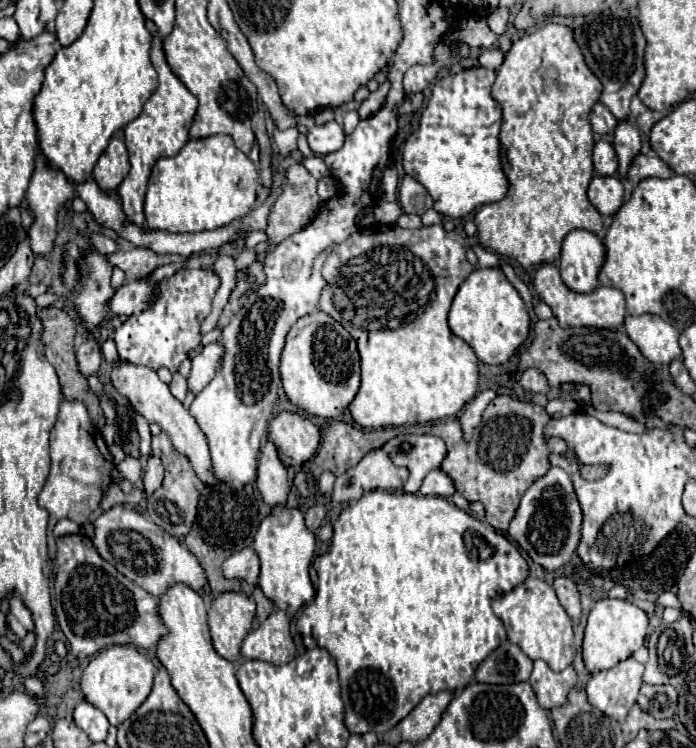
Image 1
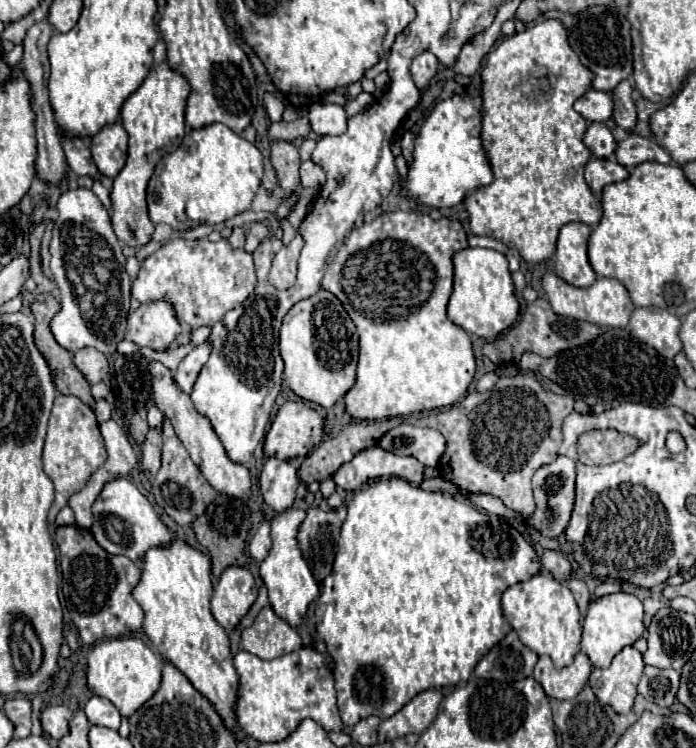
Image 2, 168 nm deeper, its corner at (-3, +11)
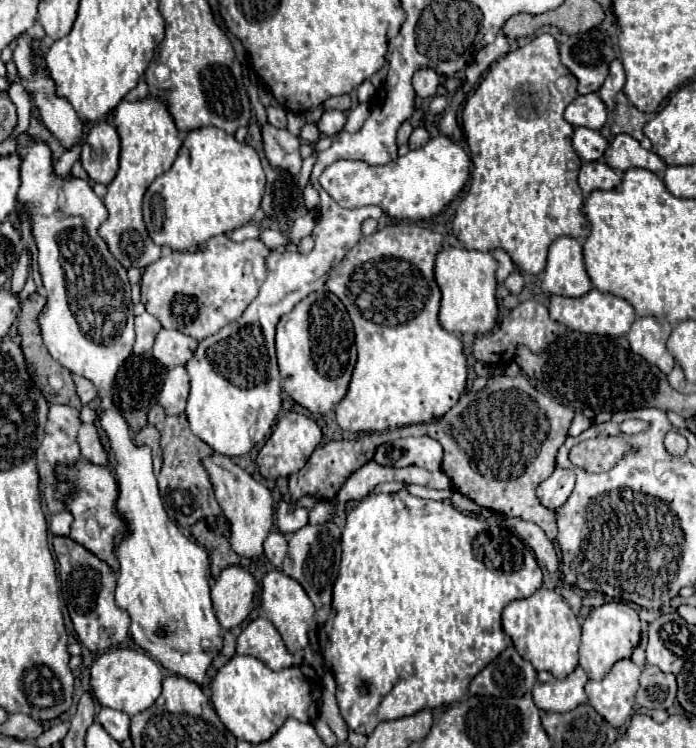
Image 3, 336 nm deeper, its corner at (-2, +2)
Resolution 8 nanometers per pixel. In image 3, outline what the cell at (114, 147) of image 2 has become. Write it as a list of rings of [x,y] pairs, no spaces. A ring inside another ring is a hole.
[[[97,122],[81,148],[81,164],[91,182],[109,184],[119,168],[119,136],[107,122]]]

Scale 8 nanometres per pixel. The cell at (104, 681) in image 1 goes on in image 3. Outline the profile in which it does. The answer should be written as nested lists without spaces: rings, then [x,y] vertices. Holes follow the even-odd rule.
[[[131,648],[107,650],[91,666],[91,688],[99,704],[113,710],[121,710],[129,716],[135,716],[145,708],[153,706],[153,702],[161,694],[161,680],[163,674],[157,662],[153,662],[145,652],[137,652]]]

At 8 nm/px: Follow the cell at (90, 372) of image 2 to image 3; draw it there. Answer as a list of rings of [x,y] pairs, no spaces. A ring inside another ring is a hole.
[[[73,376],[73,380],[75,380],[75,388],[77,388],[81,404],[89,404],[97,396],[95,386],[87,378],[81,378],[81,376]]]

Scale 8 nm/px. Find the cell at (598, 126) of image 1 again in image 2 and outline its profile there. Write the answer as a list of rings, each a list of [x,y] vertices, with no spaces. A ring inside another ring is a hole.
[[[590,89],[586,95],[582,95],[576,103],[574,109],[588,121],[598,121],[604,123],[612,117],[614,113],[614,101],[610,93]]]

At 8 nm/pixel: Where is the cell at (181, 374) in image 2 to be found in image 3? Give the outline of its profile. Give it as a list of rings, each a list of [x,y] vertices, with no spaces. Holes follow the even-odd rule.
[[[175,366],[169,370],[163,390],[159,392],[159,404],[167,414],[183,414],[185,402],[189,396],[189,376],[183,366]]]

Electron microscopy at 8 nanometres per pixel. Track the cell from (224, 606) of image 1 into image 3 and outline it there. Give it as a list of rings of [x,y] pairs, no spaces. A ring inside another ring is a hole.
[[[229,566],[219,574],[211,588],[211,600],[217,620],[225,630],[239,626],[251,614],[255,590],[255,578],[241,566]]]

